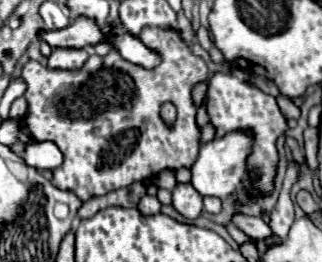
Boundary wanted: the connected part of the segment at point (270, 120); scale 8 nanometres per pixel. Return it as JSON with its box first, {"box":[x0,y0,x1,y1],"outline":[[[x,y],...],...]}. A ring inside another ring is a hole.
{"box":[208,71,288,193],"outline":[[[242,71],[234,73],[216,73],[208,81],[208,115],[214,127],[218,129],[218,137],[236,131],[236,129],[246,129],[254,133],[254,149],[252,155],[248,157],[248,167],[258,167],[260,169],[260,181],[256,181],[256,187],[270,193],[272,191],[272,179],[276,173],[276,161],[278,161],[278,151],[276,151],[276,139],[284,135],[288,129],[284,115],[280,113],[280,107],[272,95],[262,93],[260,89],[252,87],[246,81],[246,75]]]}

